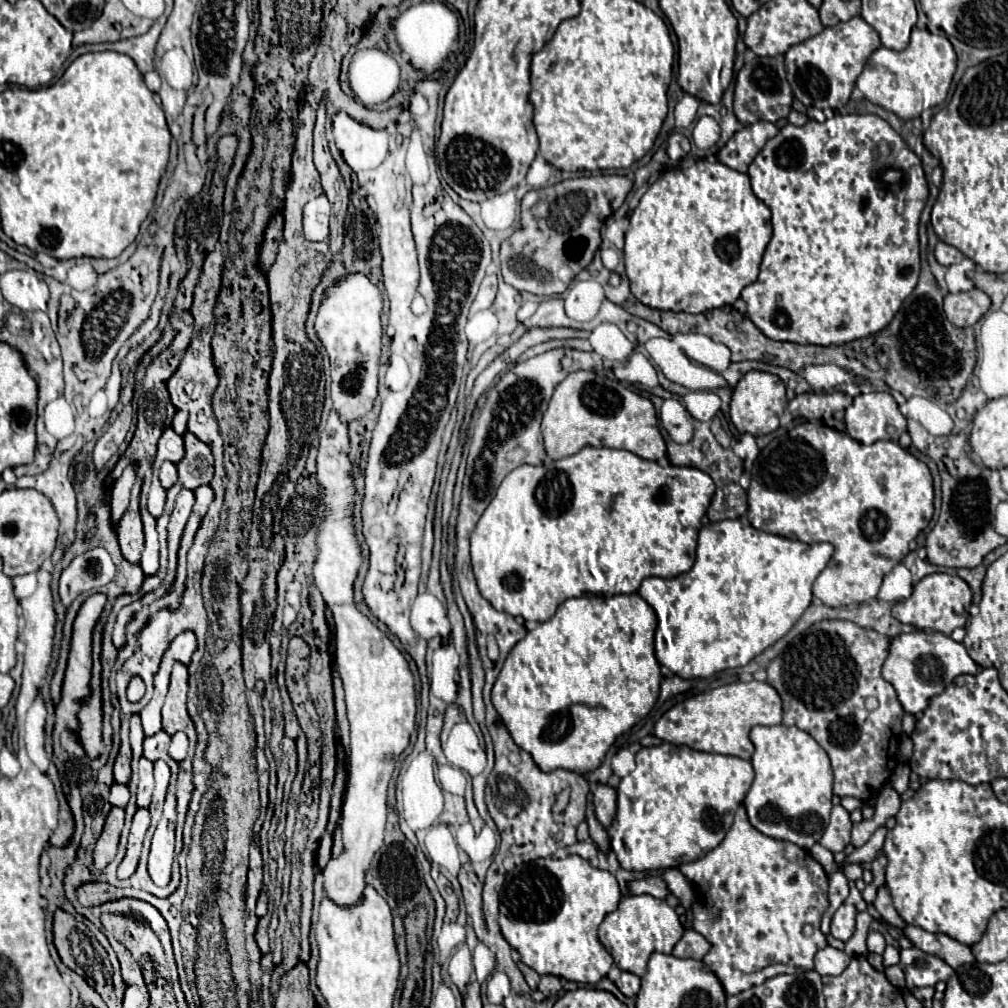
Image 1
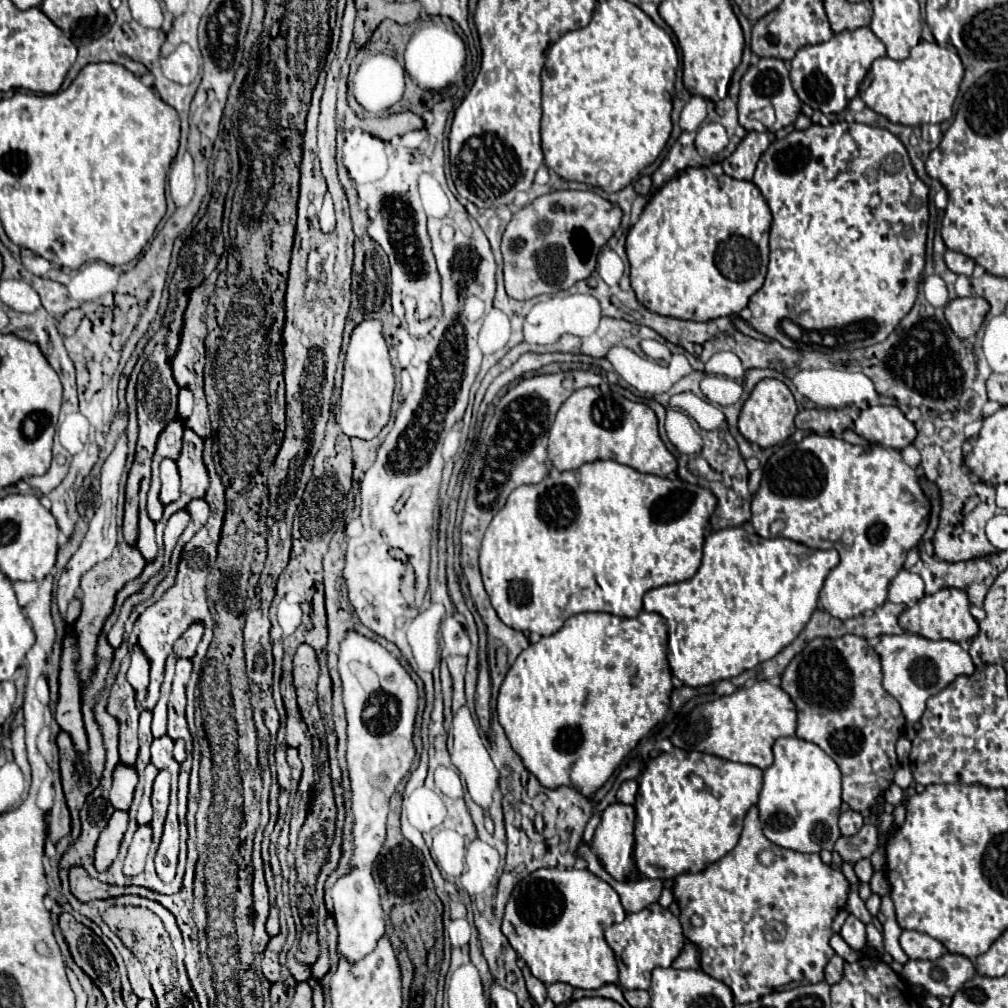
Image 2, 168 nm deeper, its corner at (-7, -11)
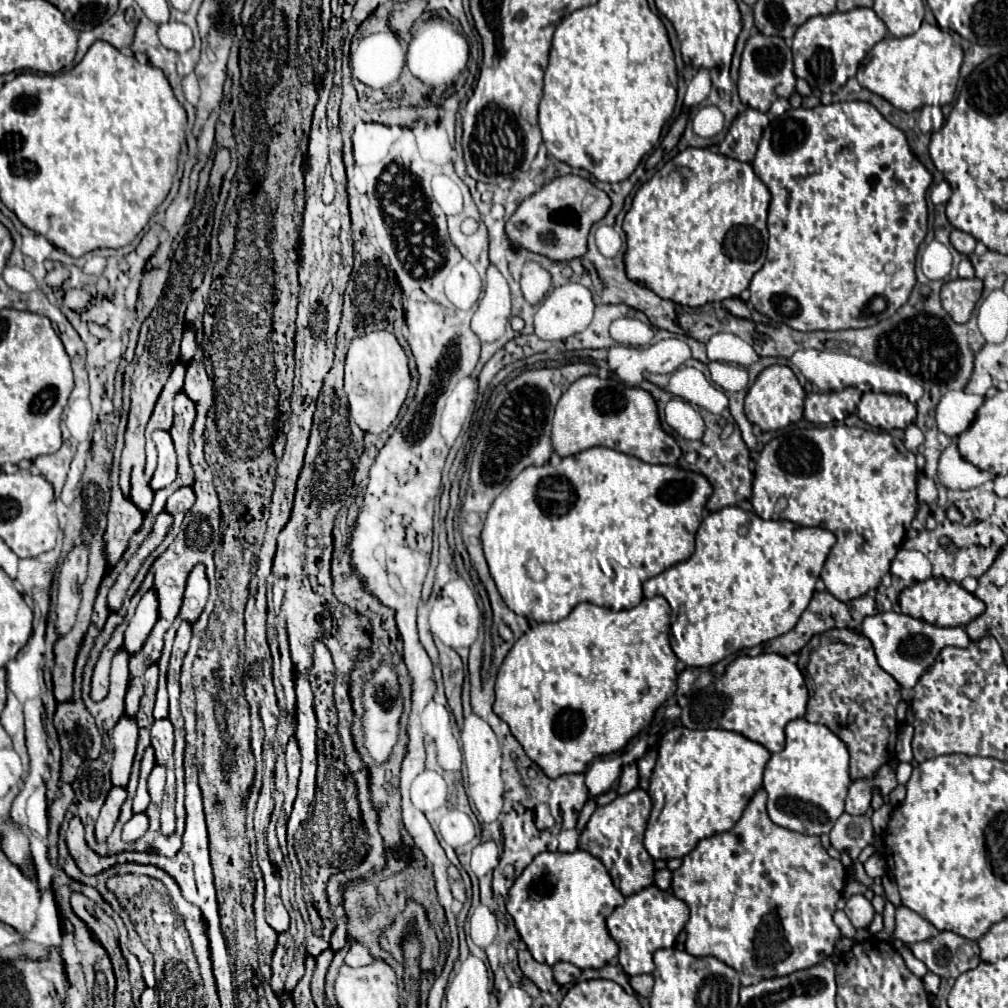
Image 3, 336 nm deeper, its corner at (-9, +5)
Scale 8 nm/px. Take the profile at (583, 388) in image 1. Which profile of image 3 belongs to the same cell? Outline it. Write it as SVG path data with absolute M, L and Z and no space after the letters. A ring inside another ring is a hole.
M592 374L582 376L574 384L570 384L570 388L558 400L558 406L556 406L556 412L554 412L554 422L552 422L552 446L554 446L556 454L562 456L562 458L584 452L592 446L614 448L614 450L620 450L624 454L636 456L636 458L640 458L648 464L676 464L682 456L678 442L662 430L658 410L656 410L656 402L654 402L650 392L646 392L642 388L622 386L614 378L602 380L602 378L592 376Z

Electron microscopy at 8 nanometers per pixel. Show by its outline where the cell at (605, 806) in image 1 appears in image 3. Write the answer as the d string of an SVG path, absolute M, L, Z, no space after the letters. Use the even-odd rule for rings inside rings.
M636 788L624 796L616 796L610 804L596 808L584 832L580 834L580 848L596 856L606 866L608 874L614 880L614 886L624 896L632 896L654 882L654 860L642 844L650 808L652 802L648 792Z

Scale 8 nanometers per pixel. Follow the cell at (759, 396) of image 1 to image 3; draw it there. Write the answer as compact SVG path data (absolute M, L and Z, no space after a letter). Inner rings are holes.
M780 364L768 366L758 374L756 382L750 386L746 394L746 418L752 424L758 424L764 432L780 430L802 418L804 396L806 396L804 388L800 386L796 374L788 366L780 366Z

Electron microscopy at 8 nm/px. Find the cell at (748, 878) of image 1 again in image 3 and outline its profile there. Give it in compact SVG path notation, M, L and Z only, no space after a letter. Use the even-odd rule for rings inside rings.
M762 788L752 796L742 818L736 822L736 826L732 830L700 840L698 846L682 858L680 868L672 872L672 892L676 898L684 900L690 908L690 920L686 922L686 932L688 932L686 952L692 956L714 956L714 958L726 962L730 968L734 968L740 974L742 986L758 984L764 978L788 976L792 972L798 972L798 970L804 970L804 968L810 968L810 966L824 962L834 952L834 946L842 938L838 926L832 922L832 914L836 912L836 902L840 900L844 886L846 886L846 868L840 860L828 856L826 848L820 842L820 836L802 836L798 832L790 832L786 828L778 828L776 824L770 824L770 818L766 816L766 792Z

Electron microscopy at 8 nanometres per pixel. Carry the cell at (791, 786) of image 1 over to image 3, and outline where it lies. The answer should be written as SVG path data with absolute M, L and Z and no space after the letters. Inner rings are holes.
M796 718L786 726L786 746L780 754L772 754L764 770L764 790L768 792L768 816L774 824L800 834L828 834L834 822L844 814L844 798L850 786L848 750L844 742L826 726Z

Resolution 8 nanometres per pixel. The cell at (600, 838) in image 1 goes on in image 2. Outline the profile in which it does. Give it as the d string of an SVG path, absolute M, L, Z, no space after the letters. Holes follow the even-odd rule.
M642 610L636 618L582 612L570 616L556 634L544 636L520 652L500 686L496 712L514 752L544 788L570 786L592 798L636 744L666 716L674 688L666 646L668 630L656 612Z

